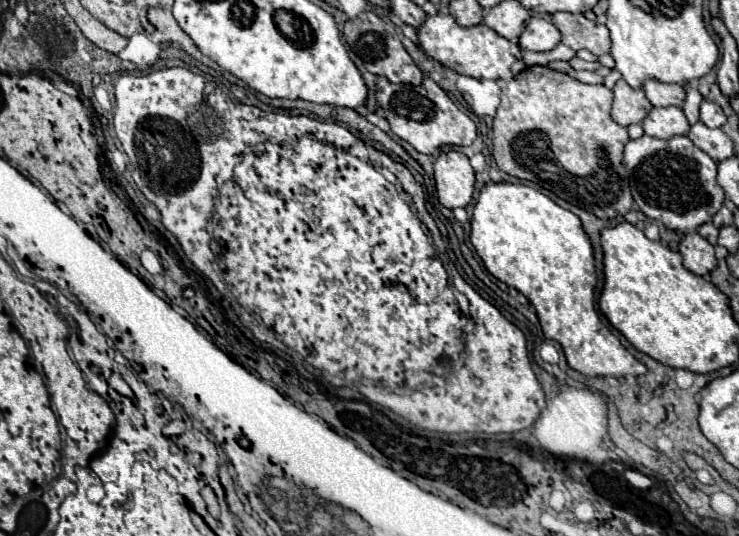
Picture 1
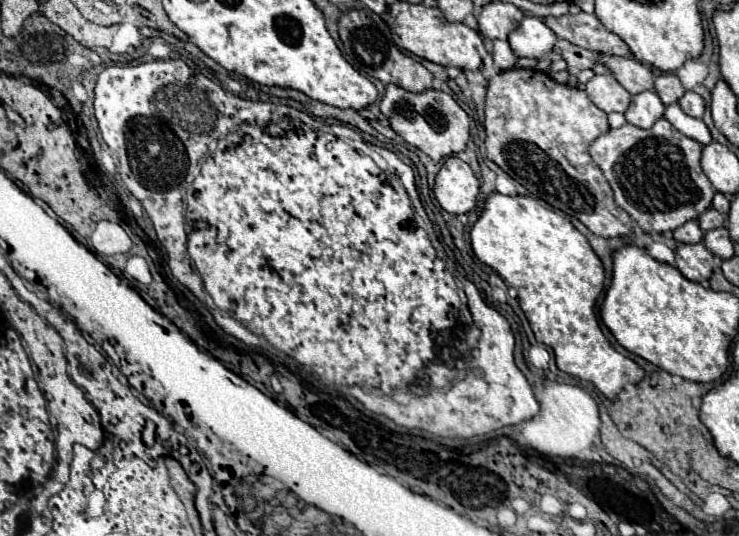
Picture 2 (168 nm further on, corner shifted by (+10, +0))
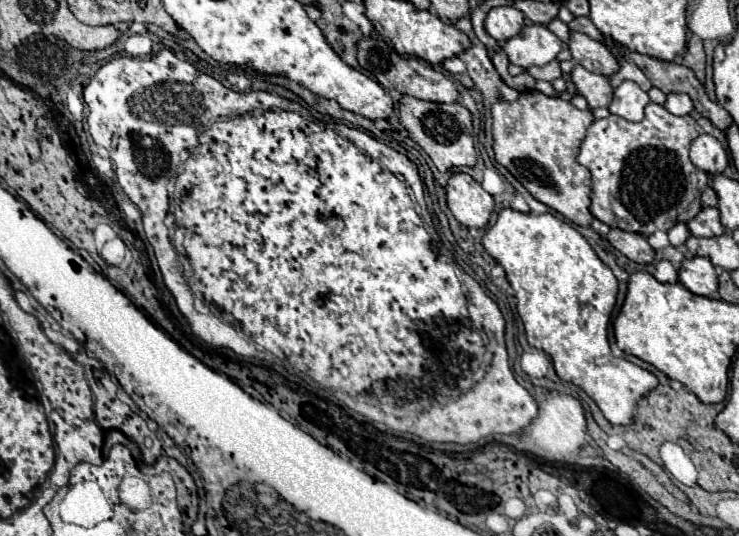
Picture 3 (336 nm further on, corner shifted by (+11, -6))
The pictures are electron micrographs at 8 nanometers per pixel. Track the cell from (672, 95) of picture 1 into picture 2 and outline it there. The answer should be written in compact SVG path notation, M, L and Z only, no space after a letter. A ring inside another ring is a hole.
M594 54L598 64L604 64L610 74L630 92L638 94L642 90L652 90L654 88L654 74L650 72L648 66L640 64L638 60L622 58L622 56L612 56L612 54Z

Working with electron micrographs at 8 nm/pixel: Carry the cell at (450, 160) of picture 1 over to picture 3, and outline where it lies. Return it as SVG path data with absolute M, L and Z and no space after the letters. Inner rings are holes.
M453 174L445 186L447 206L457 222L469 228L483 228L493 210L493 196L487 194L479 182L469 174Z

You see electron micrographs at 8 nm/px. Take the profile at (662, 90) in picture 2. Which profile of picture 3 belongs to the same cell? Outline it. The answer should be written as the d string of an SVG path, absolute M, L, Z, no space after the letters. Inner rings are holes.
M619 58L619 62L621 62L621 70L617 72L617 76L611 78L611 84L613 84L613 86L621 84L623 80L633 80L633 82L637 82L645 92L649 92L649 90L653 88L651 80L649 80L649 78L635 66L635 64L629 64L629 62L621 60L621 58Z

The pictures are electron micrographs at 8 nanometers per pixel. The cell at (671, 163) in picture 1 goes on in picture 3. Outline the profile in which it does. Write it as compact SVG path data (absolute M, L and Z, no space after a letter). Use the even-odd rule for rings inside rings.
M653 102L645 108L645 118L641 122L629 122L613 114L605 120L595 120L587 128L587 136L583 138L577 156L577 162L591 170L591 212L595 214L595 218L611 228L651 236L657 230L667 232L675 224L689 222L693 216L697 216L703 208L701 194L709 184L709 176L691 164L689 146L701 132L701 126L693 122L691 116L673 116L663 106L657 106Z

